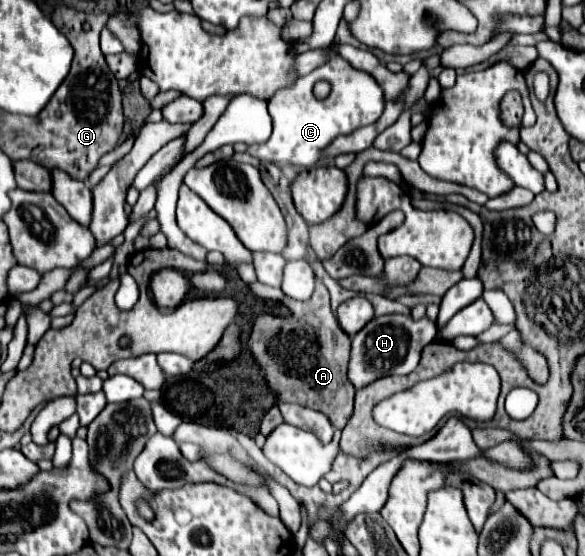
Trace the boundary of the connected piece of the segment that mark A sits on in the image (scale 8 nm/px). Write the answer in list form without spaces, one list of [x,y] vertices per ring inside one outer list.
[[[317,280],[317,290],[311,300],[299,302],[293,298],[285,298],[283,304],[287,304],[287,308],[291,310],[291,318],[265,320],[269,316],[259,316],[255,320],[255,326],[253,326],[253,332],[249,338],[249,348],[255,356],[255,360],[259,362],[259,366],[265,370],[267,384],[271,388],[275,388],[279,402],[299,402],[301,406],[319,410],[331,420],[333,428],[343,430],[353,414],[353,396],[355,396],[355,388],[353,388],[353,384],[349,384],[349,378],[347,378],[351,338],[339,326],[339,322],[335,320],[335,316],[329,308],[329,290],[323,286],[321,280]]]

